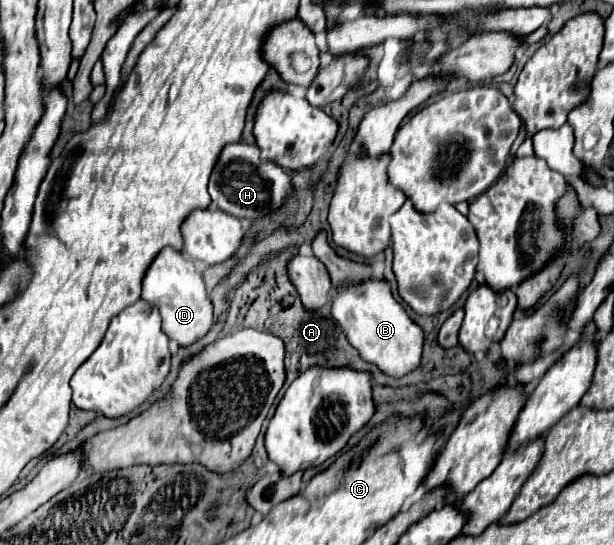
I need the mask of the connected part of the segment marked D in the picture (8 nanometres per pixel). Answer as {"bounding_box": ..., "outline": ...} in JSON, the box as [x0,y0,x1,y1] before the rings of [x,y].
{"bounding_box":[141,248,213,346],"outline":[[[163,248],[159,256],[155,256],[155,260],[149,264],[143,276],[141,298],[153,302],[161,310],[163,330],[181,346],[193,344],[211,328],[213,304],[207,296],[203,276],[197,272],[195,264],[191,260],[185,260],[183,252],[175,248]]]}

